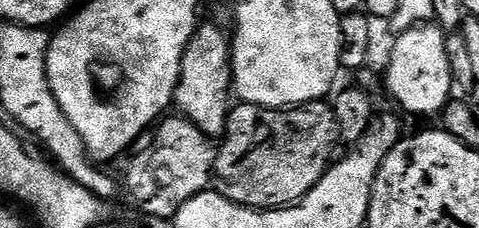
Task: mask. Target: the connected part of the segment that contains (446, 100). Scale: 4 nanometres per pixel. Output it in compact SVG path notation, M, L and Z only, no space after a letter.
M422 25L412 27L410 31L405 31L396 36L392 41L393 52L389 55L389 69L385 73L385 87L389 90L389 95L406 111L409 115L437 115L440 116L445 108L449 106L451 99L449 95L455 91L454 84L446 81L441 84L441 71L445 77L451 76L451 65L447 61L447 45L445 44L446 32L436 25Z

